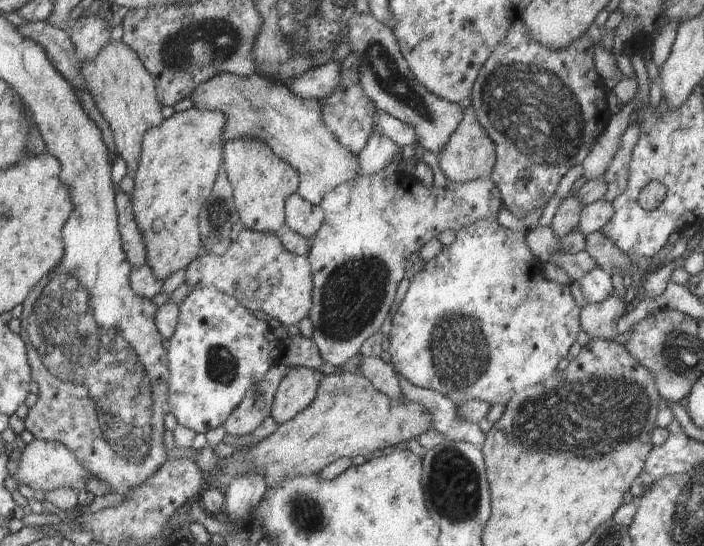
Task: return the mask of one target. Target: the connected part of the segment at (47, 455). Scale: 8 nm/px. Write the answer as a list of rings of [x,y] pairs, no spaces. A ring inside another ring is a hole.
[[[33,439],[20,450],[21,458],[16,473],[10,474],[10,478],[19,485],[26,485],[30,489],[44,490],[46,492],[56,488],[72,488],[77,492],[85,490],[86,483],[90,480],[90,475],[78,462],[74,454],[60,442]]]

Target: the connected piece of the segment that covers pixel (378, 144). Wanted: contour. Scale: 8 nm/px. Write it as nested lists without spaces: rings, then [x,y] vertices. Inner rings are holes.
[[[373,126],[372,136],[368,137],[364,150],[358,156],[358,175],[372,176],[376,172],[380,173],[380,170],[386,170],[386,166],[394,162],[400,149],[398,144],[391,142],[380,132],[380,128]]]

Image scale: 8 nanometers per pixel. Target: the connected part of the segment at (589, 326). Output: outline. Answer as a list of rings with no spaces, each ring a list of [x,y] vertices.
[[[576,281],[571,283],[574,300],[580,304],[579,320],[581,330],[586,332],[590,339],[610,340],[616,334],[618,321],[626,314],[628,299],[619,298],[617,294],[610,294],[604,302],[590,303],[580,292]]]

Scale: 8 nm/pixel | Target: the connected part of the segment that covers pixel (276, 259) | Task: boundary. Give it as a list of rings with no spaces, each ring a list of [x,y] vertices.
[[[244,227],[226,254],[214,256],[201,250],[198,258],[186,268],[185,283],[191,289],[214,286],[236,298],[246,309],[262,310],[287,328],[308,318],[312,310],[314,284],[311,270],[307,256],[284,250],[278,234],[254,232]]]

